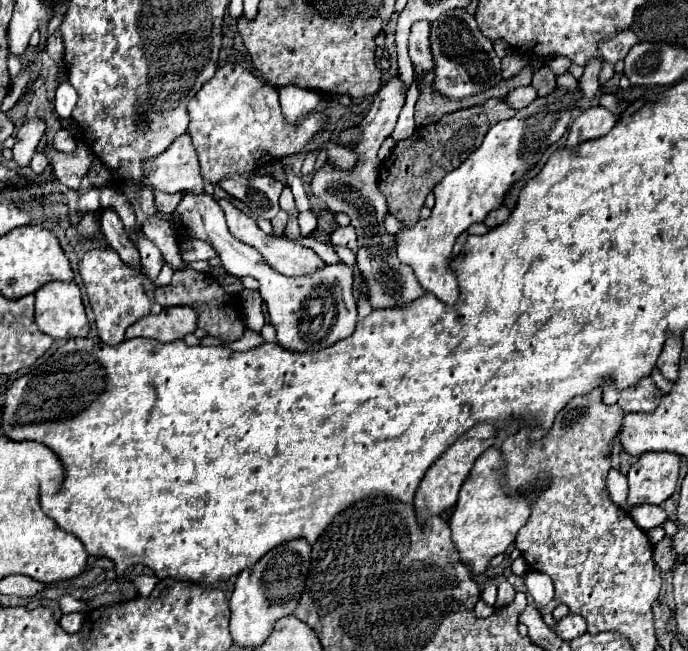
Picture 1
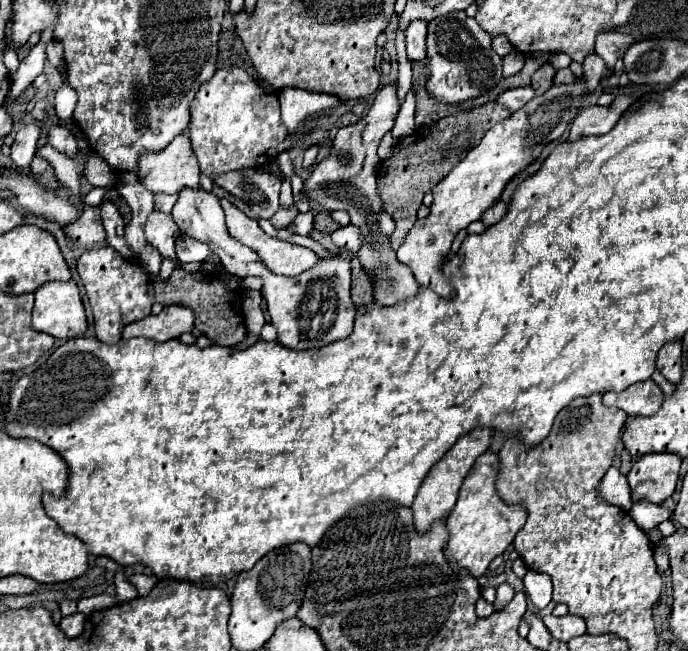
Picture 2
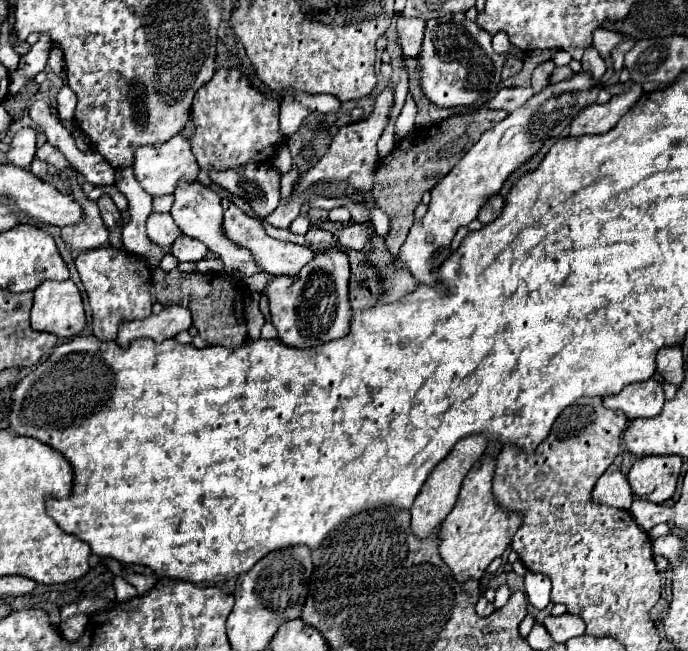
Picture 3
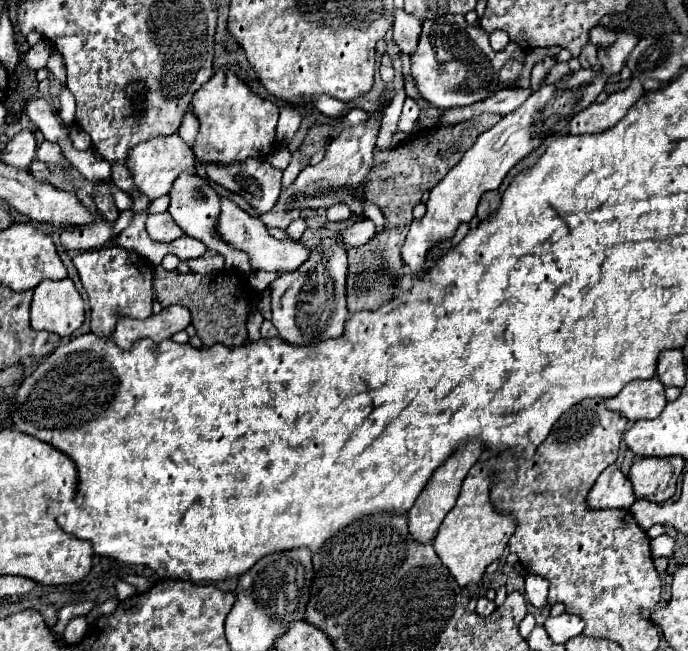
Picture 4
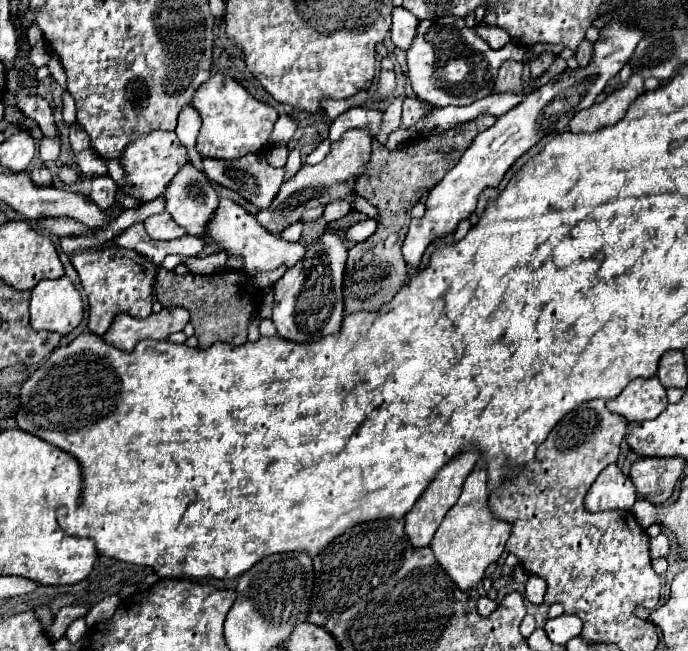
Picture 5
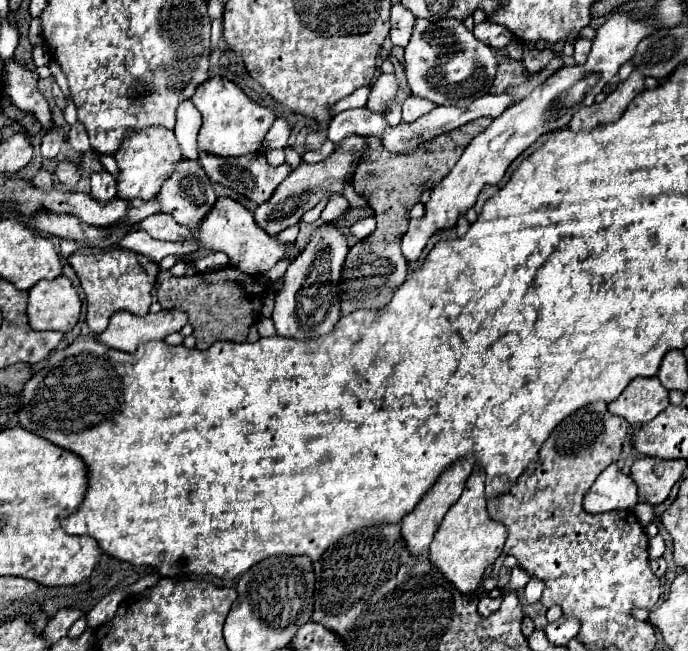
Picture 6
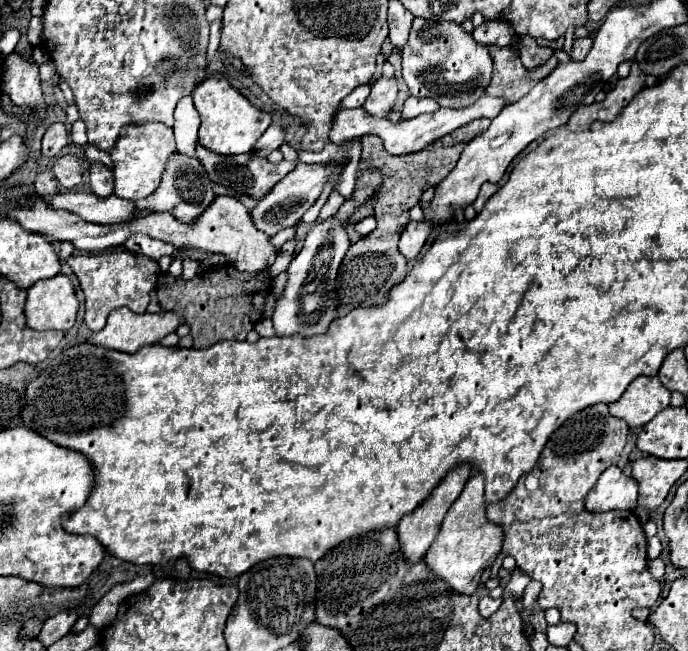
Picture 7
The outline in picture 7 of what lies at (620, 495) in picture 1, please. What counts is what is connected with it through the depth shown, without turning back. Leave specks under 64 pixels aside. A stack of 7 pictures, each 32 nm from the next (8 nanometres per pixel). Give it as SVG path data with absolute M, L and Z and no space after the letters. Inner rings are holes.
M618 466L606 468L598 484L586 496L586 508L590 512L608 510L634 510L638 496L638 484L634 478L626 476Z

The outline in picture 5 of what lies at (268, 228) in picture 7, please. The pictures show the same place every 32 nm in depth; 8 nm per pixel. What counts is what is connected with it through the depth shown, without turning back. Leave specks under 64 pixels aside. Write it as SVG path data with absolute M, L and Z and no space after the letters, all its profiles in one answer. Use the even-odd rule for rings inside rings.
M354 128L354 130L344 132L340 140L332 142L328 156L320 164L302 166L292 180L282 184L272 206L268 210L258 212L256 218L260 220L260 224L264 224L264 228L270 232L276 232L276 230L282 232L286 226L300 220L304 208L326 206L336 200L348 200L354 206L354 202L350 200L350 194L354 192L356 180L366 172L366 164L370 162L370 152L372 152L372 140L374 140L374 134L368 130Z

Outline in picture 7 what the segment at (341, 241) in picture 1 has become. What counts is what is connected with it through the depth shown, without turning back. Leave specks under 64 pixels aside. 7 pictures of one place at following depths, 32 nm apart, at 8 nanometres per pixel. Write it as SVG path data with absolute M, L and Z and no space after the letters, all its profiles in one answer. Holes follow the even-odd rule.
M374 216L364 218L364 220L360 220L360 222L354 226L354 230L356 230L358 236L368 236L374 228L376 228L376 218L374 218Z

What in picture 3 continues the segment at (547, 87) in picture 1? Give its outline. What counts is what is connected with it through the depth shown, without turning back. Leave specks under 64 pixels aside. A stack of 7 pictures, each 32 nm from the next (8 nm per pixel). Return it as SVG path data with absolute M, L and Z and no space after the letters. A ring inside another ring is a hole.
M550 60L540 64L534 70L534 74L532 74L532 88L534 88L534 92L542 92L548 86L548 80L550 80L552 72L554 72L554 64Z

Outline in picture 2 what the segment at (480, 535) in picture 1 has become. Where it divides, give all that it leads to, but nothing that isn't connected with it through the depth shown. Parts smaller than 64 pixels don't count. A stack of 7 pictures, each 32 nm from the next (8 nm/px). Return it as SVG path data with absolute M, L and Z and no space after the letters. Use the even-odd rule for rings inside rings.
M484 452L474 468L470 470L470 474L466 476L462 488L460 488L460 496L458 502L454 506L454 510L450 512L450 516L446 518L446 526L450 532L450 540L446 546L446 556L448 562L452 564L454 570L458 568L466 568L474 578L482 576L488 568L488 564L500 556L514 540L516 532L524 526L526 522L526 514L528 510L524 506L514 506L514 504L506 504L496 490L496 478L498 478L498 454L496 452Z

